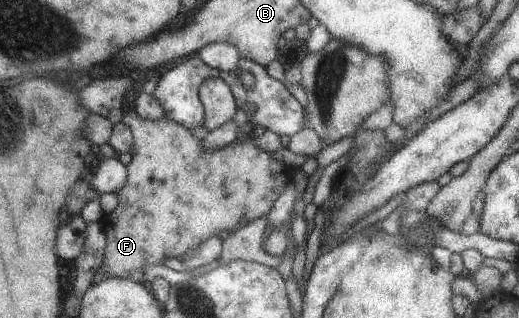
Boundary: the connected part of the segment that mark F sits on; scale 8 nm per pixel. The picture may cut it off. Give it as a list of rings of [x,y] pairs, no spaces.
[[[129,109],[122,113],[120,122],[129,128],[132,135],[129,148],[131,161],[127,163],[126,182],[116,191],[118,204],[103,215],[101,228],[106,242],[101,264],[93,274],[91,285],[107,278],[125,278],[146,284],[143,276],[146,265],[160,264],[167,257],[178,259],[179,255],[196,248],[208,237],[217,236],[221,231],[236,230],[267,213],[295,172],[295,169],[271,159],[270,154],[258,151],[252,142],[254,133],[249,131],[245,141],[234,141],[208,152],[186,127],[165,116],[148,120],[139,117],[134,109]]]

